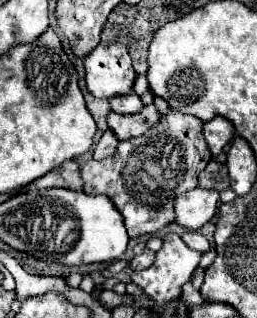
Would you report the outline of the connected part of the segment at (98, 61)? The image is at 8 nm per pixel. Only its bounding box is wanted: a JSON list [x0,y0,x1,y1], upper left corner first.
[85,44,135,98]

